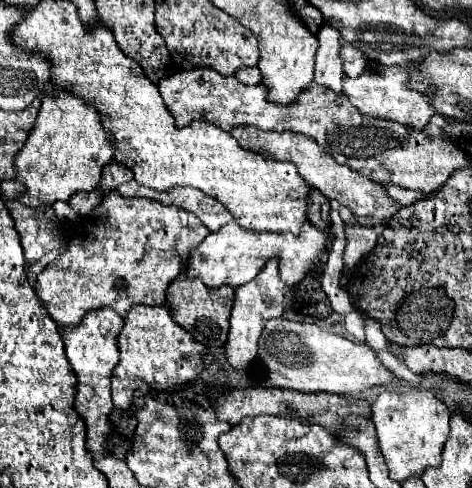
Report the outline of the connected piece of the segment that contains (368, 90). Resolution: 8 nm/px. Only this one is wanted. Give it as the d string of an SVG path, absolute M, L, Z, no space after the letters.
M383 67L379 73L365 71L357 79L343 79L343 91L349 97L349 101L359 109L361 115L377 117L377 119L389 119L395 123L401 123L409 129L421 131L429 119L433 117L433 109L429 103L431 95L421 95L407 85L407 69L405 67Z

